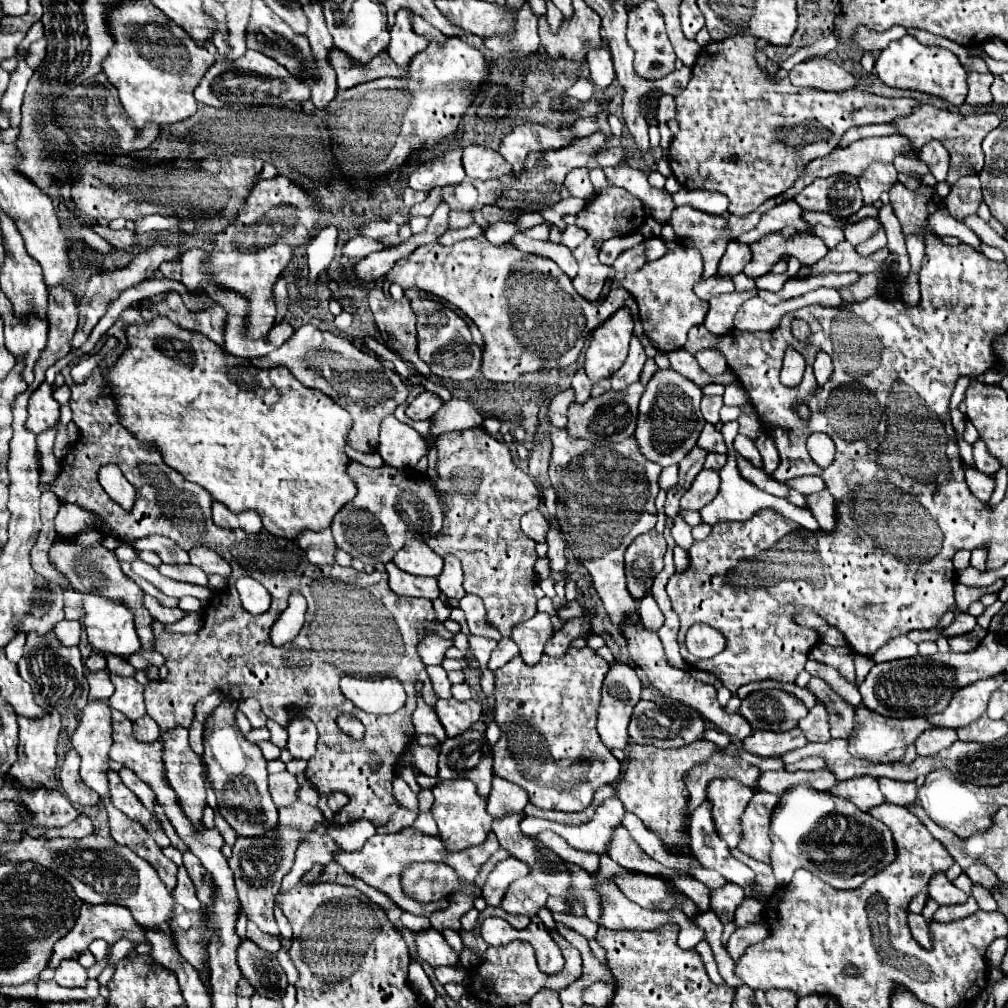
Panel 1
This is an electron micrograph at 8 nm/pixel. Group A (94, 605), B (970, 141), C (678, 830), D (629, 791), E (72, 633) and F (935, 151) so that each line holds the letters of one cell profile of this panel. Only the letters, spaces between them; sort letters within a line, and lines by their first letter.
A
B
C D
E
F

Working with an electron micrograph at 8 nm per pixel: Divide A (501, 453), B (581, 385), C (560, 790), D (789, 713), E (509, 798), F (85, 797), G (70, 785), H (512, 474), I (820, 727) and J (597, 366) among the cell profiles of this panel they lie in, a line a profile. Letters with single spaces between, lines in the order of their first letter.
A H
B
C
D
E
F G
I
J

